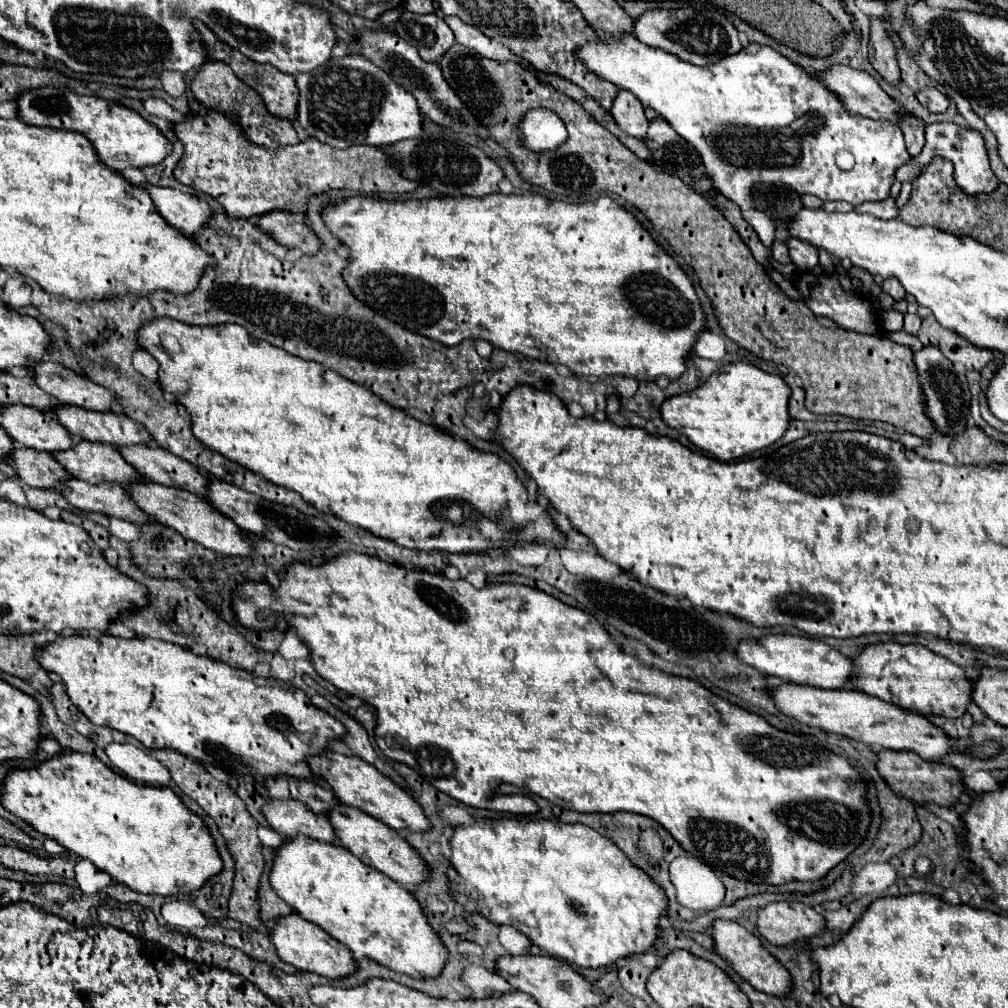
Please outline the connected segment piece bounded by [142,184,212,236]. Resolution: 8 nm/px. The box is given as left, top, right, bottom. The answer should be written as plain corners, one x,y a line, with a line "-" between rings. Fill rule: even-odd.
144,184
142,188
146,188
150,192
156,208
164,216
164,220
168,224
172,224
174,228
178,228
180,232
192,236
198,230
202,230
204,226
208,226
212,208
204,200
200,200
192,194
184,194
180,190
158,188
152,184

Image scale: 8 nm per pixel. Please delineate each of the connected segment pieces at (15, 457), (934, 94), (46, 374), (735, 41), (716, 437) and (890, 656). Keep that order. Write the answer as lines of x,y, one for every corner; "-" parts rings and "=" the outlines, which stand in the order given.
16,448
8,462
16,468
20,480
34,488
56,488
72,478
70,472
48,452
=
926,86
924,90
916,92
916,98
920,100
920,104
924,104
930,112
944,112
948,108
948,98
932,86
=
42,360
34,366
36,384
48,394
56,396
62,404
72,404
88,410
110,412
116,394
100,384
94,384
84,374
58,366
52,360
=
694,8
652,10
652,12
642,14
634,22
634,34
640,42
644,42
652,48
666,50
666,52
678,56
680,60
696,64
696,66
716,64
716,60
722,60
728,54
736,54
742,48
740,38
738,38
738,30
718,10
704,10
704,14
696,12
=
744,362
726,364
720,374
712,374
704,386
688,394
668,398
660,412
664,422
688,436
698,448
714,454
722,462
738,460
778,442
790,424
790,386
774,374
=
882,642
866,646
862,654
852,660
856,662
856,674
852,678
856,690
868,692
870,696
880,696
882,700
894,702
902,708
916,710
922,716
960,718
972,704
974,686
966,670
948,658
934,654
926,646

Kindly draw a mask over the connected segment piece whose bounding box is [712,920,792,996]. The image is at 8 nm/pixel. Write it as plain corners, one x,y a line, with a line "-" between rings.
716,920
712,928
712,938
716,942
718,954
756,990
770,994
770,996
788,996
788,972
784,972
784,966
762,946
760,938
756,938
752,932
748,932
744,926
732,920

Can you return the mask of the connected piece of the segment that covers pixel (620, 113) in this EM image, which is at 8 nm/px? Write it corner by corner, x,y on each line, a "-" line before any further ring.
620,90
620,94
614,100
612,106
612,116
616,120
616,124
620,126
620,130
624,130
626,134
644,140
644,132
648,130
648,120
644,116
644,108
640,104
640,100
636,100
636,96
632,96
632,92
624,92

